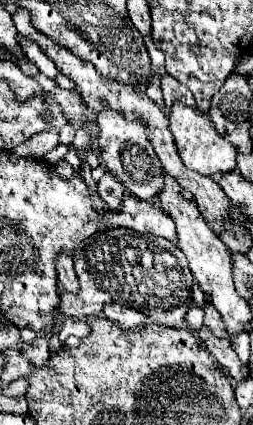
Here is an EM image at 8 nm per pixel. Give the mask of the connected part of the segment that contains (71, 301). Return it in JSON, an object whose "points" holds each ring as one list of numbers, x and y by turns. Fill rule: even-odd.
{"points":[[124,227,98,231,86,241,82,241,82,245,78,245,78,251,74,251,74,271,76,271,76,277,80,279,80,293,60,291,60,311,64,315,78,317,78,319,96,317,102,313,102,307,106,303,118,301,118,303,128,303,130,307,136,307,138,311,154,319,154,323,158,325,184,327,184,315,192,303,194,279,184,253,178,249,174,241,168,241,150,233,136,233]]}

